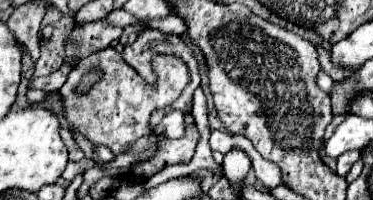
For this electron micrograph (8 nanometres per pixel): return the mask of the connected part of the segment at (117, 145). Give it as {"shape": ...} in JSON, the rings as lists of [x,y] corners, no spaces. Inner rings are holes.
{"shape":[[[111,46],[97,52],[95,56],[87,56],[79,60],[79,64],[69,72],[67,82],[59,88],[61,106],[65,110],[65,118],[69,126],[73,130],[79,130],[93,144],[107,146],[115,156],[125,154],[133,142],[151,134],[151,126],[149,126],[151,112],[157,106],[171,104],[181,94],[183,86],[187,86],[189,82],[187,66],[175,56],[157,54],[152,60],[152,67],[157,75],[157,81],[155,86],[147,86],[143,78],[129,64],[125,64],[121,54],[117,54],[115,48]],[[95,66],[101,66],[103,70],[101,82],[97,82],[85,96],[75,94],[73,88],[79,84],[83,70],[91,70]]]}

